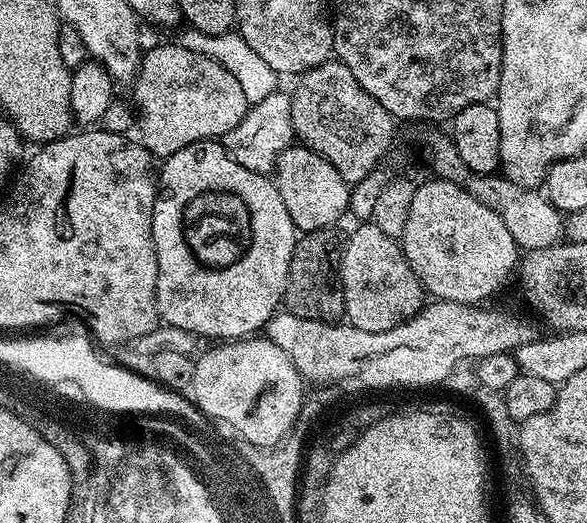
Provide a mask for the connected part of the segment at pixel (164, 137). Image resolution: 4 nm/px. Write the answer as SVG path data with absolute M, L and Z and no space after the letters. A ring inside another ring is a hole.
M178 41L159 42L158 46L143 54L132 90L136 131L142 134L142 146L155 157L180 153L184 145L192 145L196 141L221 140L223 135L244 121L252 106L240 90L236 77L232 77L224 65L212 61L212 57L204 53L184 49Z

